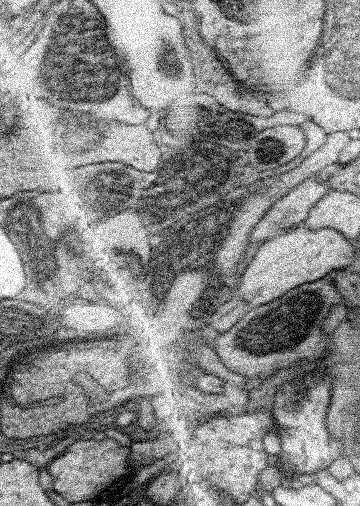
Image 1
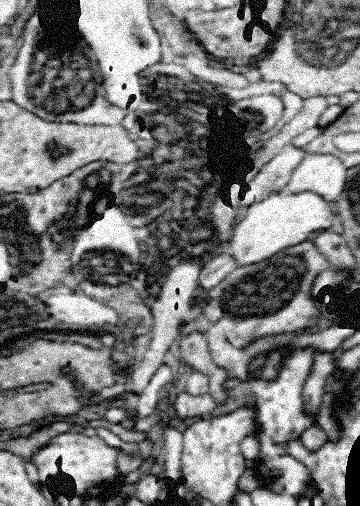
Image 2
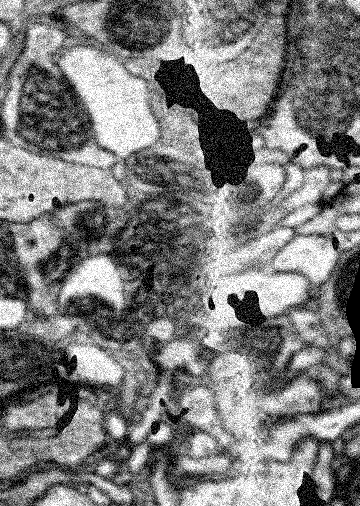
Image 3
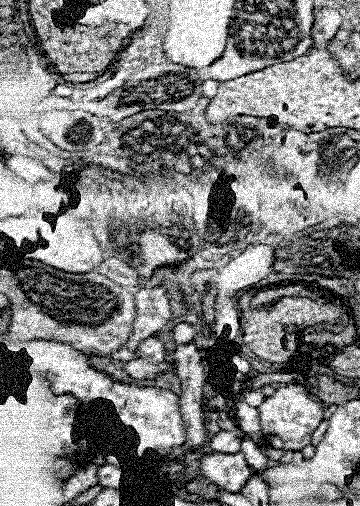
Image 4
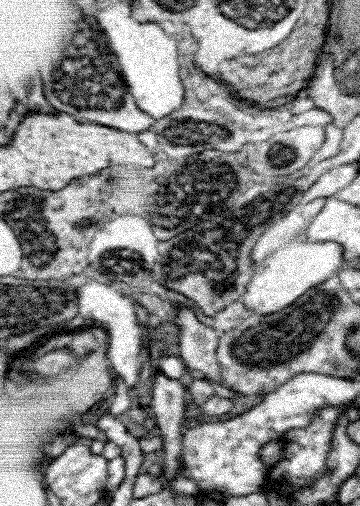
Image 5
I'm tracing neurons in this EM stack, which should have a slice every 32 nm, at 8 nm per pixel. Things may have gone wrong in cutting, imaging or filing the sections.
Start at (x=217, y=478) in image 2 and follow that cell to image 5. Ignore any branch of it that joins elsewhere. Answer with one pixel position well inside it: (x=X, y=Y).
(x=222, y=456)

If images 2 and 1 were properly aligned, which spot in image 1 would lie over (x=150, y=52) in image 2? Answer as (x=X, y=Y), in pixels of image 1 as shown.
(x=180, y=80)

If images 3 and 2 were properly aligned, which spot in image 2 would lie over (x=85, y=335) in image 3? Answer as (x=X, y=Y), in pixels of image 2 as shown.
(x=72, y=286)

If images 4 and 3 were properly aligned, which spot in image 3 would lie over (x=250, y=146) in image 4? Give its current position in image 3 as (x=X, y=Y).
(x=84, y=230)

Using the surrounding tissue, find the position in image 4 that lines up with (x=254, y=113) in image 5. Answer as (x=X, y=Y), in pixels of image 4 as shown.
(x=101, y=85)

